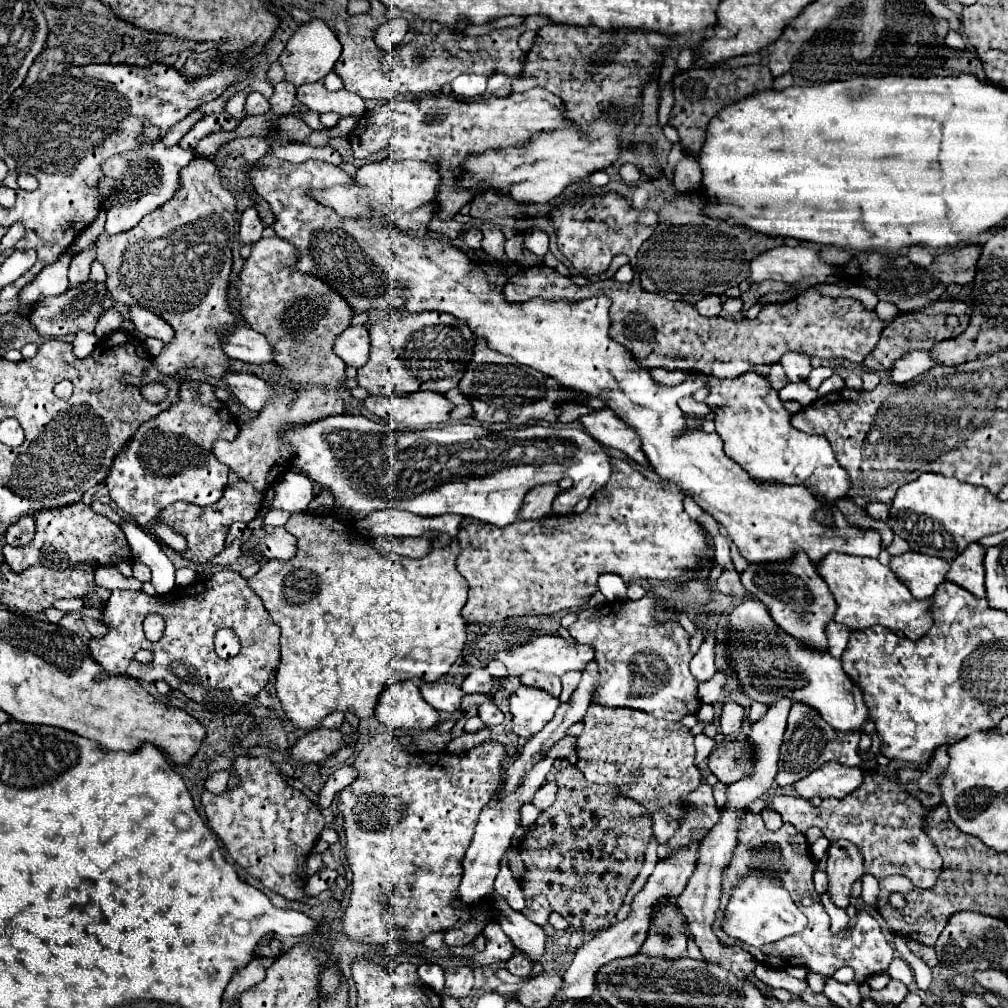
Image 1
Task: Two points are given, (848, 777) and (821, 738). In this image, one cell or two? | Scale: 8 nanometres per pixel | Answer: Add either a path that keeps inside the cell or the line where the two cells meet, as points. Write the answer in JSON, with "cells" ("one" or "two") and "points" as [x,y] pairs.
{"cells":"two","points":[[793,786],[796,782],[807,778],[816,770],[819,770],[826,762],[834,761],[846,766],[861,767]]}

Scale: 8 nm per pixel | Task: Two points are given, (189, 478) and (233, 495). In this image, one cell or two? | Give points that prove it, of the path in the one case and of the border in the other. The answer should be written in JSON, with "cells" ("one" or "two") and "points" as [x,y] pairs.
{"cells":"two","points":[[165,510],[174,502],[179,501],[186,501],[203,507],[215,504],[220,501],[220,498],[224,495],[224,490],[229,485]]}

